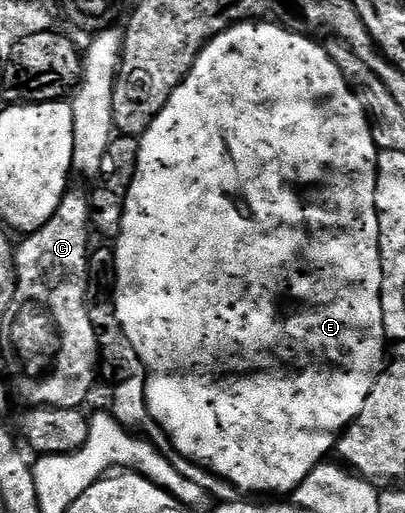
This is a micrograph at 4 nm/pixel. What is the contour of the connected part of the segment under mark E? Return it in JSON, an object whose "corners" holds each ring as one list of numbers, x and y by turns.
{"corners":[[265,19,240,21,237,25,230,25,217,37,212,37,205,45,205,50,195,59,189,73,175,87,169,97,168,103,159,111,159,115,147,127,147,131,139,139,139,159,135,167,135,179,131,183,131,191,127,191,127,203,123,211,121,228,115,238,115,252,117,264,115,266,115,288,113,302,115,311,119,315,119,323,131,345,139,351,141,362,145,364,145,391,146,405,150,409,153,422,169,437,172,448,187,459,195,459,195,463,202,470,219,475,227,479,242,494,257,495,253,493,285,493,292,494,293,490,307,479,307,475,315,466,326,460,328,453,332,454,337,448,337,439,363,411,363,403,367,403,367,395,371,395,371,387,379,379,382,369,387,364,387,338,383,331,383,263,379,259,379,215,375,211,375,187,377,186,377,155,378,147,373,138,373,126,369,115,365,111,365,104,354,93,347,83,343,71,331,59,328,48,324,44,312,41,301,33,292,33,281,25,268,25]]}

